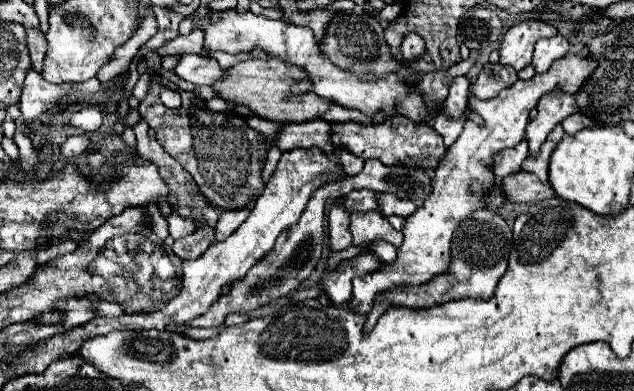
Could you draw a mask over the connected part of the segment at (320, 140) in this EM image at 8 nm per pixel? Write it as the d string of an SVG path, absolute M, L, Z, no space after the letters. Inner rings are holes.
M313 119L309 123L287 123L275 139L281 151L289 151L293 147L321 147L325 153L335 153L335 145L331 141L333 123L323 119Z

